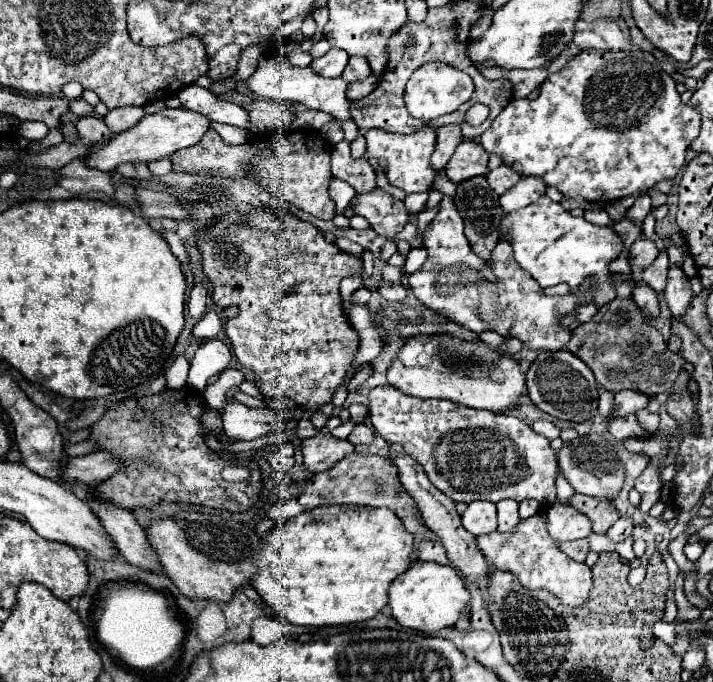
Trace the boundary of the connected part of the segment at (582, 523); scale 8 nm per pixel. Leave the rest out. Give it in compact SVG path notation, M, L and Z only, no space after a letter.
M552 504L548 506L546 516L548 516L548 532L556 542L580 540L592 534L590 518L572 506Z

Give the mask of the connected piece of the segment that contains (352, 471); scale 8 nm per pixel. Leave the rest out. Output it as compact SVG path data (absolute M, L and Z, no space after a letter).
M358 452L346 456L334 468L330 468L322 474L316 474L310 482L306 482L298 496L294 496L294 498L282 502L280 506L272 508L270 518L276 524L282 524L282 522L298 516L300 512L306 512L306 510L312 510L312 508L318 508L318 506L328 506L328 504L388 506L390 510L394 510L398 514L398 518L404 522L408 532L412 532L416 538L432 538L432 530L426 524L422 524L412 496L408 496L408 492L404 492L402 484L398 482L396 466L392 462L388 462L388 458L364 456L364 454L358 454Z

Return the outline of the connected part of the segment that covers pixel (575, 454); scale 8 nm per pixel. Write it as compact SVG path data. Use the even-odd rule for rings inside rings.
M588 434L566 442L564 448L558 452L558 466L566 474L570 486L580 494L616 500L624 484L624 464L620 462L614 444L600 434Z

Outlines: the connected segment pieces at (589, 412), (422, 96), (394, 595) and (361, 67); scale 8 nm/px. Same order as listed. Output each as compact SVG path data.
M542 352L528 370L528 396L530 400L546 414L572 420L586 422L598 414L598 384L594 380L592 370L572 352Z
M432 62L432 64L424 64L420 66L412 78L408 80L408 88L406 88L406 106L408 106L408 112L424 122L430 122L438 116L444 116L444 114L450 114L454 112L460 104L464 104L468 100L468 96L472 96L474 92L474 84L472 80L458 68L448 68L448 64L442 64L442 62Z
M416 560L404 574L400 574L390 586L390 610L396 622L404 628L420 632L438 632L446 626L454 626L462 612L470 606L470 592L464 586L458 570L442 566L438 562Z
M352 56L352 58L348 60L346 70L342 72L342 78L344 78L346 82L354 82L354 80L364 80L364 78L368 78L370 74L372 74L372 70L368 68L368 62L366 62L364 58L360 58L360 56Z

